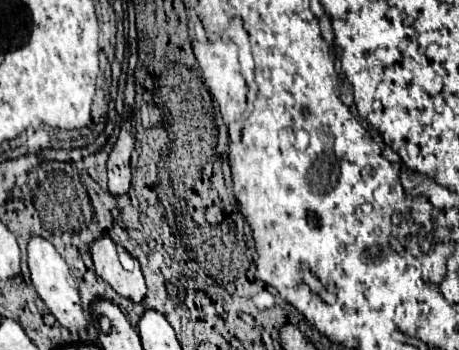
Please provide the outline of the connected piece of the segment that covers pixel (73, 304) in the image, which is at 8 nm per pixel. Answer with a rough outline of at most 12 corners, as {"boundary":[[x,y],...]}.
{"boundary":[[30,235],[30,279],[52,315],[86,331],[78,283],[54,245]]}

